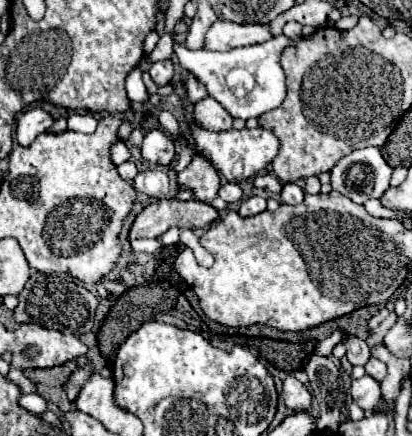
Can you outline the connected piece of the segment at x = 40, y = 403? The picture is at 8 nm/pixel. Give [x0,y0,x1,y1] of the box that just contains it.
[20,394,46,414]

